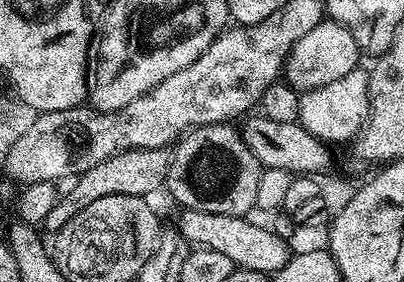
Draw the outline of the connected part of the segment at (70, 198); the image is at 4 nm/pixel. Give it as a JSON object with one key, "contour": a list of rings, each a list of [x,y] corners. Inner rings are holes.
{"contour":[[[147,150],[138,152],[118,152],[116,156],[110,156],[105,162],[97,162],[93,170],[82,172],[74,181],[75,184],[68,192],[64,191],[59,200],[49,210],[49,214],[43,220],[42,227],[48,228],[51,234],[57,233],[75,214],[79,214],[85,207],[92,205],[97,199],[106,195],[137,195],[150,197],[150,192],[162,189],[167,182],[167,160],[154,160],[152,153]]]}

